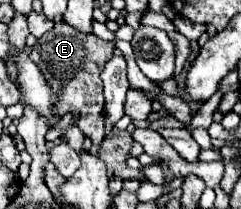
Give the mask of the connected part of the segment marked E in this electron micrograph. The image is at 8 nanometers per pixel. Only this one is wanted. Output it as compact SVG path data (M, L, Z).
M60 21L48 33L44 33L36 45L30 49L32 61L42 69L44 77L54 83L56 89L56 111L60 115L68 111L80 111L80 129L94 145L100 145L104 139L104 119L102 119L102 81L100 73L108 59L112 59L116 45L112 41L102 41L94 33L86 35L76 27Z

